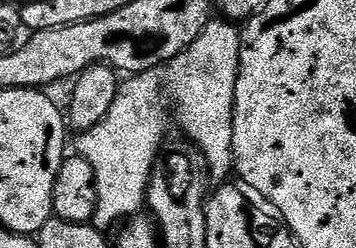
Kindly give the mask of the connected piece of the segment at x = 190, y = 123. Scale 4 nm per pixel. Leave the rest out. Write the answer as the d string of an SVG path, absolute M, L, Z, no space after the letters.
M211 20L205 31L201 31L201 35L197 35L197 39L193 39L193 43L189 43L181 55L168 61L162 68L128 76L119 86L117 99L113 99L113 107L109 107L109 115L105 115L97 127L78 134L78 156L84 157L93 167L97 183L97 211L93 222L96 229L114 230L120 223L144 212L147 184L155 162L161 156L163 136L167 133L163 89L175 108L175 121L187 136L184 138L207 161L208 174L212 178L223 177L219 179L232 176L235 164L233 115L243 37L236 22Z

